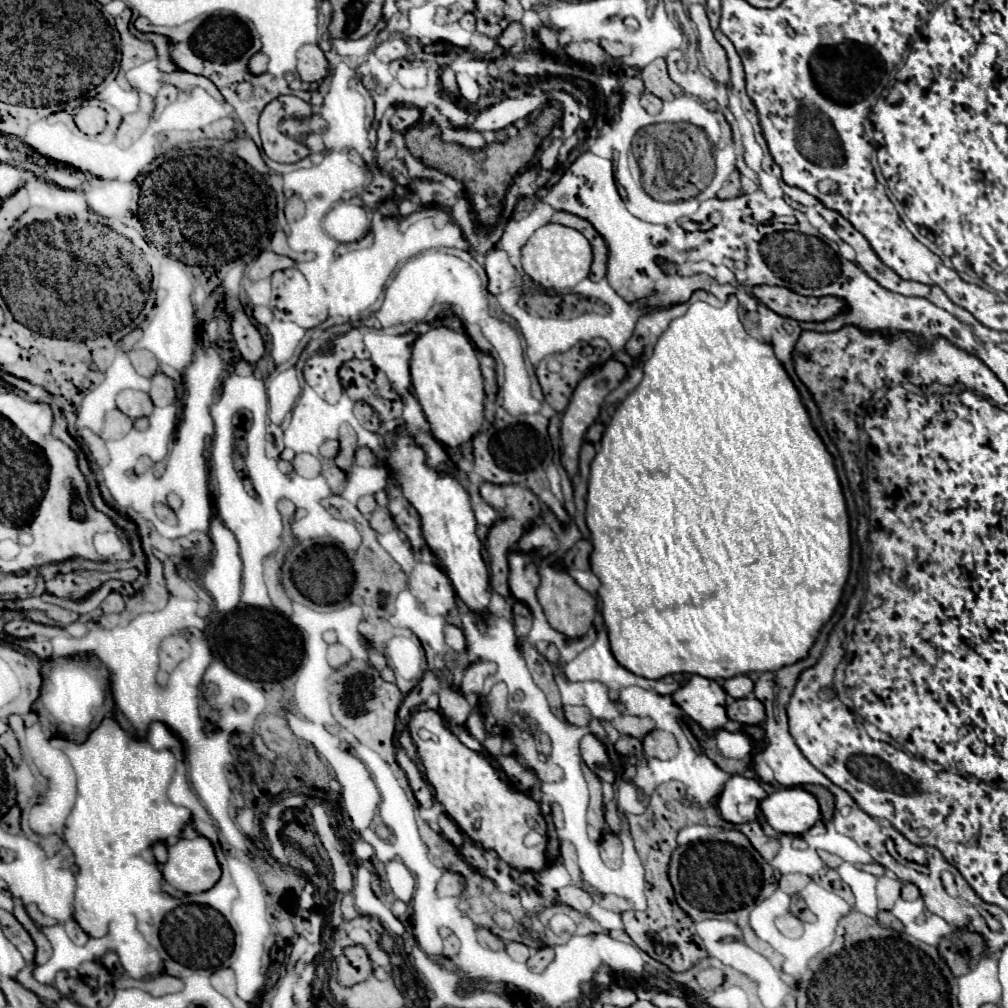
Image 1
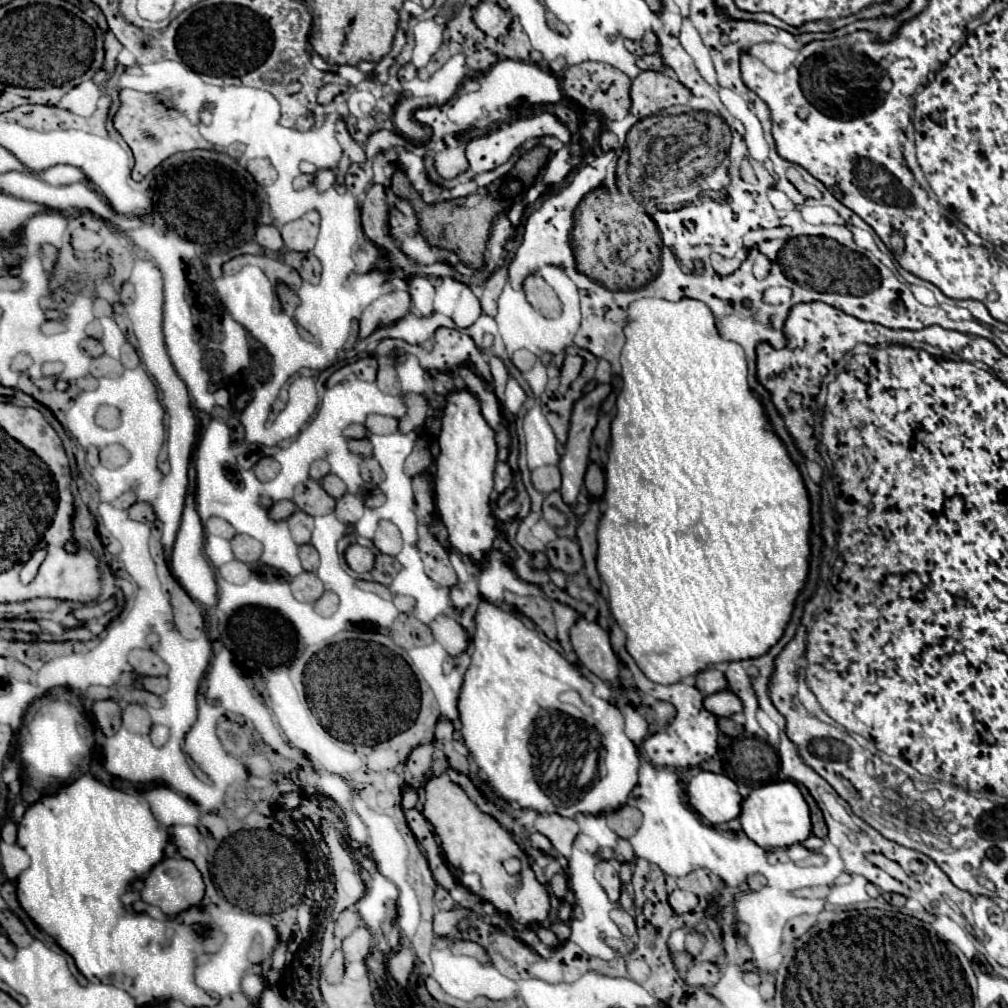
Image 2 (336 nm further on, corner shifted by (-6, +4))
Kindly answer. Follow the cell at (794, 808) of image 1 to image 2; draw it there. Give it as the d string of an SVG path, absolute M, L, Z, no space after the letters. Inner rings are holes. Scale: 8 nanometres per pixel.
M788 780L758 786L752 794L748 794L742 804L740 822L748 838L762 848L788 848L792 844L804 842L812 834L808 804L798 786Z

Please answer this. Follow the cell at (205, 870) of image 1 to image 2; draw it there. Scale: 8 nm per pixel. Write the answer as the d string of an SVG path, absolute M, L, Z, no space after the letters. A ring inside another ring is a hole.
M166 858L152 868L142 890L142 900L162 908L164 914L178 914L204 898L204 880L192 860ZM166 870L178 870L178 878L170 878Z

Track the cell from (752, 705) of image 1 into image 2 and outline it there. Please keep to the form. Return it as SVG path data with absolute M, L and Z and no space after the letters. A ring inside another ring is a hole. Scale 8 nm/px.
M718 692L704 698L704 708L718 718L726 718L742 712L744 706L734 692Z

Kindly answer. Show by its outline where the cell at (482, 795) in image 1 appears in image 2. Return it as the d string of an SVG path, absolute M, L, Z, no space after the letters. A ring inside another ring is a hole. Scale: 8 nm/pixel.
M442 772L440 776L430 776L426 780L422 814L426 816L426 820L432 824L434 832L438 834L440 846L442 846L444 856L450 862L450 866L454 866L454 870L459 870L462 875L478 874L481 881L478 896L492 902L500 912L510 914L514 920L518 920L526 926L540 924L542 920L548 918L548 910L550 910L548 890L544 884L538 882L526 852L514 840L512 832L502 828L502 824L494 816L482 812L468 798L468 794L456 782L450 780L450 776L446 772ZM512 856L516 856L524 862L524 882L508 876L508 872L502 866L502 862Z

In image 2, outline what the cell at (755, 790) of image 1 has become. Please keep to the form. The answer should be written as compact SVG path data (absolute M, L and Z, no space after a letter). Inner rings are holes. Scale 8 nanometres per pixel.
M698 772L686 788L690 806L712 826L726 824L742 814L744 796L738 784L724 774Z

